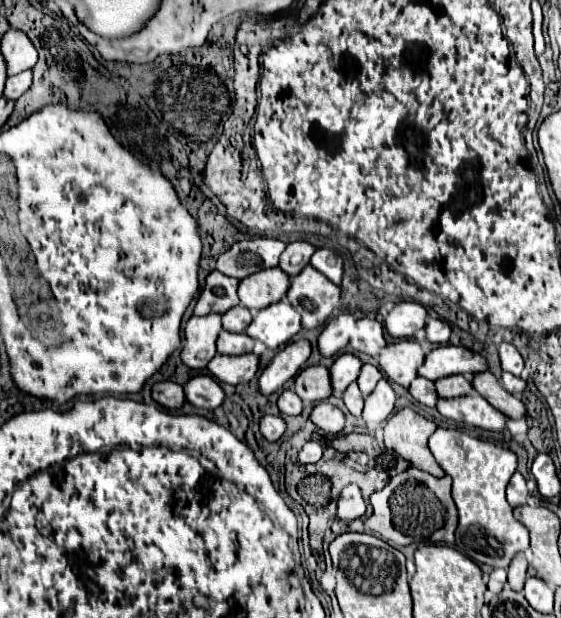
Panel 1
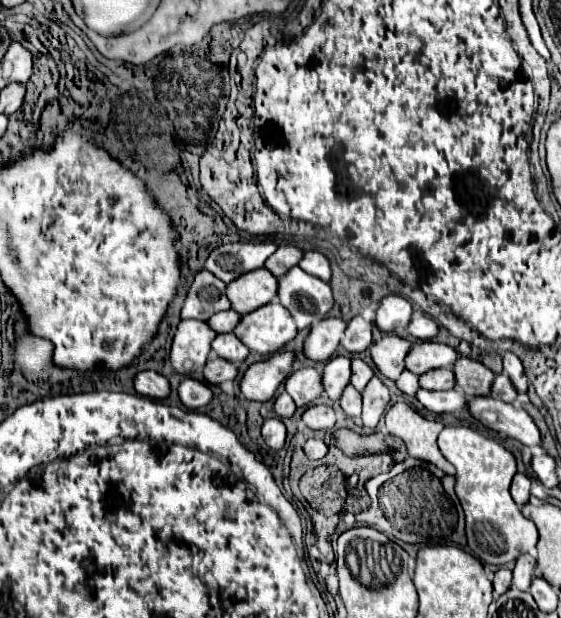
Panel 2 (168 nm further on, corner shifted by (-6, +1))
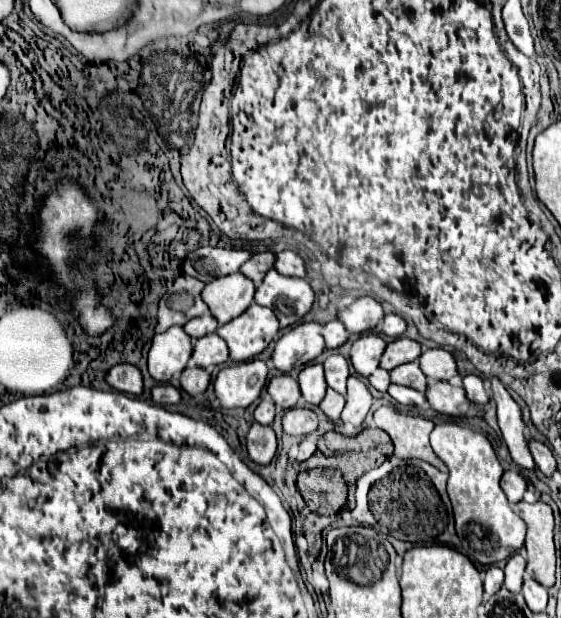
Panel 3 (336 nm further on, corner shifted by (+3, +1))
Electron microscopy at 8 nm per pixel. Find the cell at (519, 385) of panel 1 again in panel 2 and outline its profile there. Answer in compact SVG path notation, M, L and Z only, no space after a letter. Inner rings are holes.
M505 373L495 375L491 395L501 399L501 401L505 401L505 403L513 403L517 399L517 391L515 391L515 387L511 385L511 381L509 381L509 377Z

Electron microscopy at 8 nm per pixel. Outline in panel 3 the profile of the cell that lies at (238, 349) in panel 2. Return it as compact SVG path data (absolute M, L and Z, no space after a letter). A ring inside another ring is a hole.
M210 333L210 335L204 335L204 337L194 341L192 363L198 367L204 367L204 369L210 369L210 367L216 367L220 363L226 363L230 357L228 353L230 351L228 351L226 341L222 341L220 335Z

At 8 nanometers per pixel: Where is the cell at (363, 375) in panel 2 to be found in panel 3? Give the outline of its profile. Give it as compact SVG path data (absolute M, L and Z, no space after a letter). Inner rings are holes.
M330 355L324 361L324 371L326 371L326 383L338 393L346 393L346 381L350 377L350 365L342 355Z

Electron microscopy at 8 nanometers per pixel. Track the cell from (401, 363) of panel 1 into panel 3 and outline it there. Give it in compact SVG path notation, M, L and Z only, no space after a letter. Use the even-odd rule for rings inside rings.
M374 333L354 341L350 347L350 361L354 369L360 375L370 377L380 367L380 357L384 355L384 347L386 347L386 341Z

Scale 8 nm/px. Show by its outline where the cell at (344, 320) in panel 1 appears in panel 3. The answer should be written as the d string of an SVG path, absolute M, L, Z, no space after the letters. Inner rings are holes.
M300 323L288 329L276 343L272 363L280 371L306 365L324 351L324 337L320 323Z

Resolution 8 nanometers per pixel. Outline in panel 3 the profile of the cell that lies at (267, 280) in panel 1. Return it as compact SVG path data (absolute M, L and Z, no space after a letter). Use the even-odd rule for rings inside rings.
M242 273L218 277L204 287L204 301L220 325L242 315L254 301L254 281Z

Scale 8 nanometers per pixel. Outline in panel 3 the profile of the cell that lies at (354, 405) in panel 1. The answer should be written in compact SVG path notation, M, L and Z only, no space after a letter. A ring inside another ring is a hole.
M328 389L324 401L320 403L320 409L326 413L328 419L338 421L338 419L340 419L340 413L342 413L342 409L344 409L344 405L346 405L346 397L340 395L340 393L336 393L334 389Z

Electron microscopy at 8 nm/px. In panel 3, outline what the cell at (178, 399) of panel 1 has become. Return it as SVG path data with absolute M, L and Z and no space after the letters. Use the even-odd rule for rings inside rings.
M130 363L114 365L114 367L108 371L106 381L108 381L116 391L122 391L122 393L142 395L142 391L144 391L142 373L140 373L138 367L130 365Z

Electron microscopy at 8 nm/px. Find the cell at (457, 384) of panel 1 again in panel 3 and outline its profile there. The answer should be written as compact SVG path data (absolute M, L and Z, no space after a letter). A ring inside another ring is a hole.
M412 361L412 363L406 363L406 365L392 369L390 379L398 385L406 385L406 387L412 387L416 391L426 391L426 387L428 387L426 375L422 373L418 361Z

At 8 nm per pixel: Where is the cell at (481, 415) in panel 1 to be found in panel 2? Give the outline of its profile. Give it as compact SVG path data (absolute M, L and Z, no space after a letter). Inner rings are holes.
M419 389L417 391L417 401L435 413L453 413L457 409L465 409L467 407L467 397L459 391L427 391L427 389Z

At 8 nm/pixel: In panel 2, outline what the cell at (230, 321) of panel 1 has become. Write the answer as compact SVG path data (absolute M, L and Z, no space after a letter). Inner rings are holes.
M233 309L221 311L221 313L217 313L217 315L213 315L209 319L209 327L217 329L217 333L229 333L229 331L235 329L235 325L239 323L239 319L241 319L241 315L235 313Z

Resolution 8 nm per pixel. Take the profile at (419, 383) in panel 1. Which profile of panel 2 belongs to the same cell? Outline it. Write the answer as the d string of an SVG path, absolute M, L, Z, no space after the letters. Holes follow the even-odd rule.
M403 371L401 377L395 381L397 383L397 389L405 395L415 395L415 391L419 389L419 383L417 383L417 375L415 373L409 373L409 371Z

